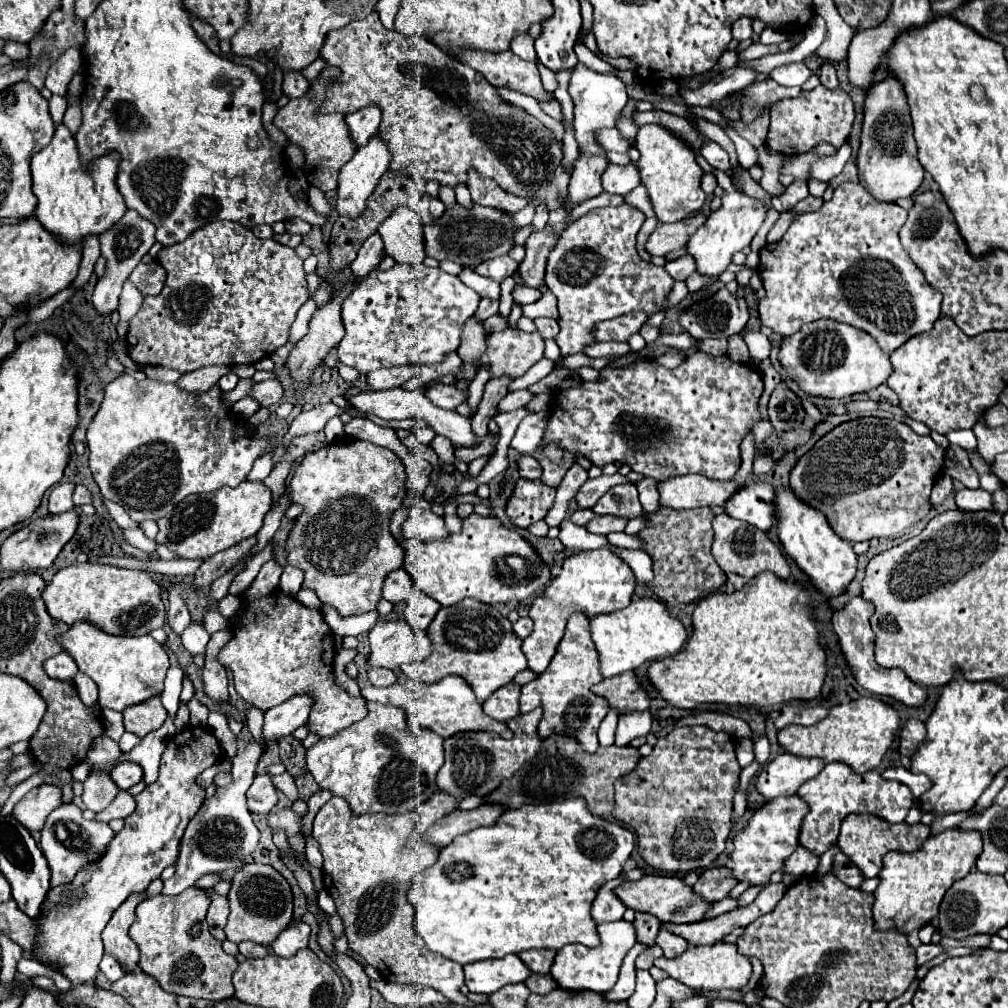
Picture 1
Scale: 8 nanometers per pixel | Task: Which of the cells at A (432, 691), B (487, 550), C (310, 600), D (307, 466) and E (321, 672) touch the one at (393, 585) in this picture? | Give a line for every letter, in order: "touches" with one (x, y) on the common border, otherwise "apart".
A: apart
B: touches (409, 576)
C: apart
D: touches (385, 577)
E: apart

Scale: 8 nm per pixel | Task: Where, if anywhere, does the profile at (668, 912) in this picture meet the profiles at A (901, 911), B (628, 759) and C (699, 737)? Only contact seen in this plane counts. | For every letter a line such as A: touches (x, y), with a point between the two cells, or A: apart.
A: apart
B: apart
C: touches (670, 873)

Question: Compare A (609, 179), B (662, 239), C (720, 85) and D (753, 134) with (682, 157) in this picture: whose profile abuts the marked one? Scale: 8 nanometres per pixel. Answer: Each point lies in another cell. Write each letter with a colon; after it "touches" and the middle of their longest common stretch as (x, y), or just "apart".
A: touches (638, 172)
B: touches (681, 219)
C: apart
D: apart

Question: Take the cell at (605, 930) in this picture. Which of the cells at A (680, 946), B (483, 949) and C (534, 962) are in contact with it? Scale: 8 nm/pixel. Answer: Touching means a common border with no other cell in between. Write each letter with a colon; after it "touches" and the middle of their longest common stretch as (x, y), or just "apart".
A: apart
B: touches (584, 944)
C: touches (553, 961)

